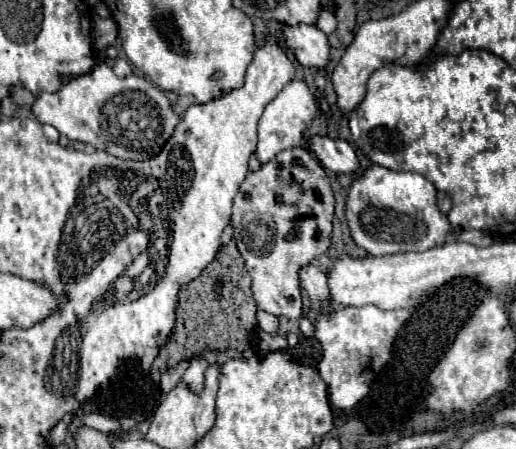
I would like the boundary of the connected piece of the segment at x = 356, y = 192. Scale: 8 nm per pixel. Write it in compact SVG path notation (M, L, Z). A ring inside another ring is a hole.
M372 164L362 174L356 174L346 196L346 222L352 240L368 254L398 254L398 252L424 252L440 246L448 240L450 222L436 204L436 188L424 176L416 172L396 172L378 164Z

